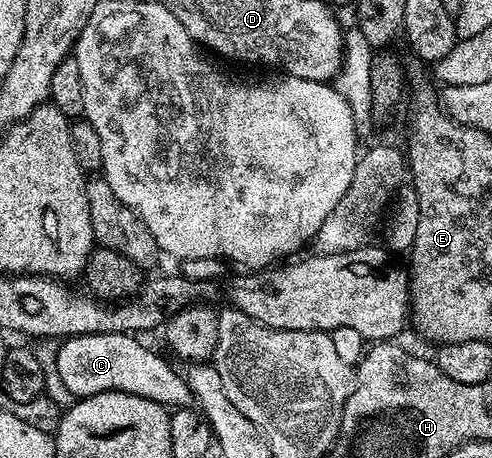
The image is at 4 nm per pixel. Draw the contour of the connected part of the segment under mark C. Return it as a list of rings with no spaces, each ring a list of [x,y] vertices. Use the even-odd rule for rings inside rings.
[[[129,333],[70,335],[56,348],[55,374],[63,381],[66,392],[73,397],[122,391],[147,397],[166,409],[193,407],[193,394],[184,374],[177,373],[161,356],[144,347],[137,339],[140,338]]]

